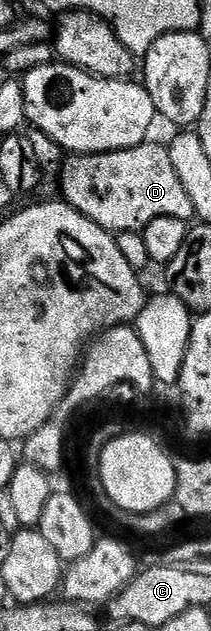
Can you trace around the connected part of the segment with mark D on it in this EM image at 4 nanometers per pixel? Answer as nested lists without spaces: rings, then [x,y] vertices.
[[[146,141],[138,147],[104,151],[98,155],[70,154],[59,172],[60,198],[110,233],[142,232],[147,224],[155,221],[155,217],[192,220],[193,206],[175,174],[168,150],[153,142]]]

